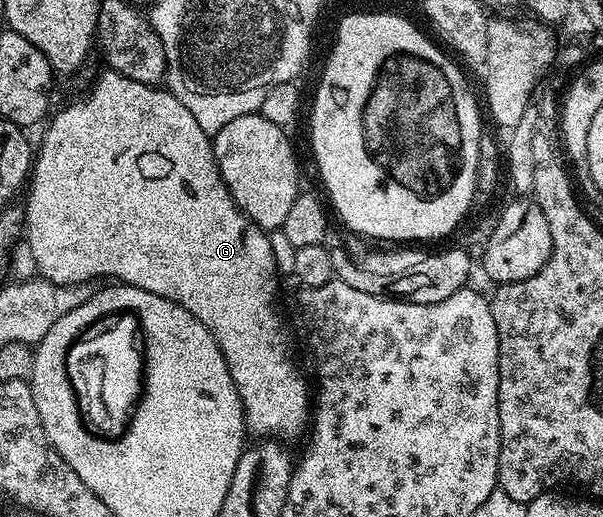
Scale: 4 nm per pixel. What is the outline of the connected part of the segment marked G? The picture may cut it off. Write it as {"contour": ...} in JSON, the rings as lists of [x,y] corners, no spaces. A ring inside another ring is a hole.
{"contour":[[[110,69],[105,73],[106,75],[98,77],[97,84],[90,89],[86,99],[63,108],[57,116],[54,114],[48,120],[49,128],[41,139],[41,147],[39,143],[36,148],[31,178],[27,183],[29,200],[23,203],[23,235],[29,241],[32,255],[35,256],[37,275],[60,287],[68,287],[70,283],[93,283],[97,279],[113,280],[121,285],[141,287],[147,293],[155,293],[164,302],[174,303],[180,310],[189,311],[191,317],[198,319],[202,327],[209,330],[209,335],[215,337],[227,361],[227,374],[235,381],[236,391],[245,410],[244,430],[248,434],[250,431],[257,435],[253,437],[268,437],[273,441],[290,441],[304,431],[306,434],[311,423],[311,387],[310,384],[309,387],[305,384],[305,379],[289,352],[289,339],[285,336],[281,315],[277,312],[277,259],[273,256],[273,243],[269,240],[272,238],[235,205],[225,182],[221,180],[212,138],[203,129],[199,129],[199,121],[191,117],[191,109],[187,109],[183,101],[160,86],[141,84]]]}

